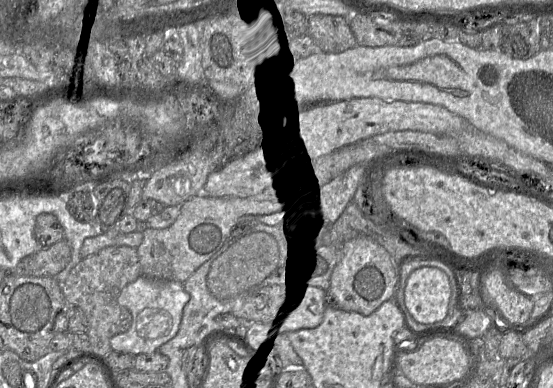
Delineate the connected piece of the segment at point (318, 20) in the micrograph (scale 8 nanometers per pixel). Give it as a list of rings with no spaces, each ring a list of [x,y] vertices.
[[[309,16],[306,19],[306,34],[324,52],[340,53],[357,45],[345,17]]]

